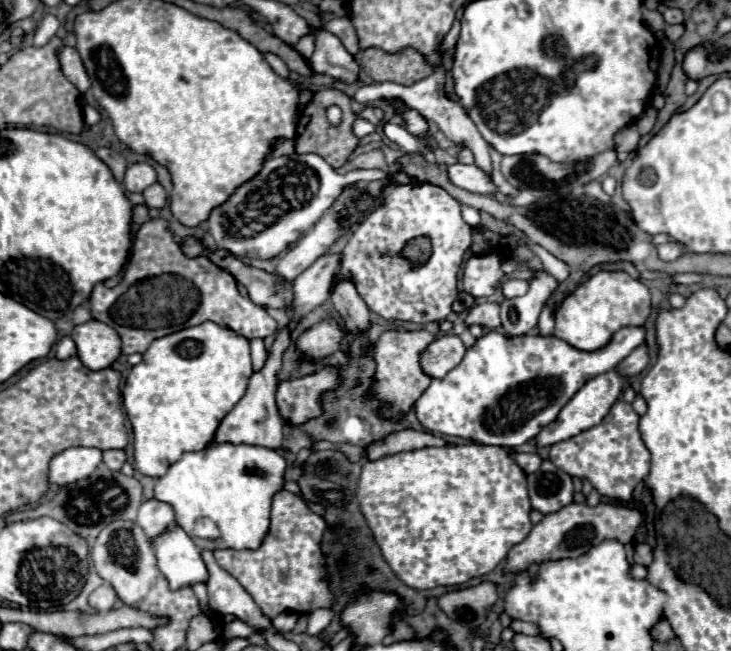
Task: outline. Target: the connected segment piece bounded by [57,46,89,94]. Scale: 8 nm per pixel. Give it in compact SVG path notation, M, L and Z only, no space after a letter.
M63 46L57 50L57 58L59 58L59 64L61 64L61 72L65 74L65 78L83 94L87 92L89 88L89 78L85 74L85 68L83 68L83 62L77 54L75 48L69 48L69 46Z

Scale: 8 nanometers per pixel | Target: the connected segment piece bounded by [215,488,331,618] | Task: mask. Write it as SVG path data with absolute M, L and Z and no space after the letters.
M283 488L273 496L271 524L261 546L257 550L223 548L215 550L215 556L225 558L225 570L251 594L267 618L275 618L283 612L311 614L317 608L331 606L331 594L323 580L323 532L325 520L315 514L301 496Z

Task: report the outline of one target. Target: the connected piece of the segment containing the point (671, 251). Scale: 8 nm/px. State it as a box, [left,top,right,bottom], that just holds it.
[657,242,683,260]

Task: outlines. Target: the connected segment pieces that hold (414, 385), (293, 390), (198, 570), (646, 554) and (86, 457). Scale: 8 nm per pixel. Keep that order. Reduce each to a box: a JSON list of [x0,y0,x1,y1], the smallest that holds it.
[[373,330,435,416],[277,368,337,426],[151,526,207,588],[633,544,653,566],[49,448,103,486]]

